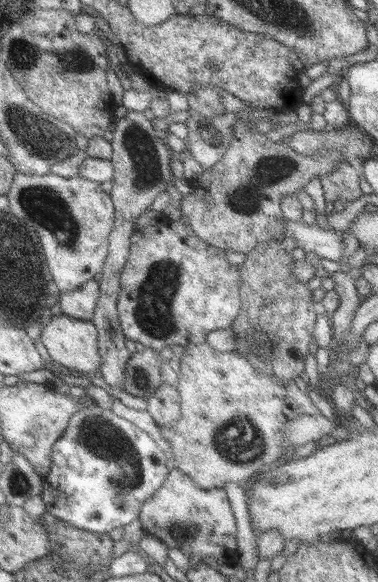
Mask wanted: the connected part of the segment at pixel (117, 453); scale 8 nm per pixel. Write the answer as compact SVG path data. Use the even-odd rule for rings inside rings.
M98 404L82 407L70 418L68 428L54 444L52 464L48 474L43 476L42 501L46 503L46 513L92 534L109 534L114 528L123 528L139 518L142 504L162 486L168 476L170 457L161 450L150 434L135 427L132 422L120 418Z

